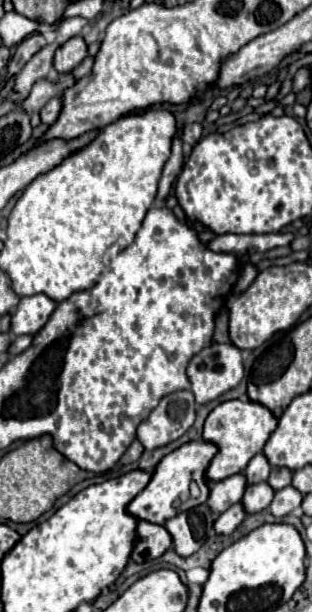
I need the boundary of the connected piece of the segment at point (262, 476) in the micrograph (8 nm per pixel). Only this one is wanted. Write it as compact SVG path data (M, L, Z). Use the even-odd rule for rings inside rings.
M257 454L249 460L243 474L247 478L247 484L259 484L259 482L265 482L269 478L269 472L271 472L271 466L269 466L267 458L263 454Z

